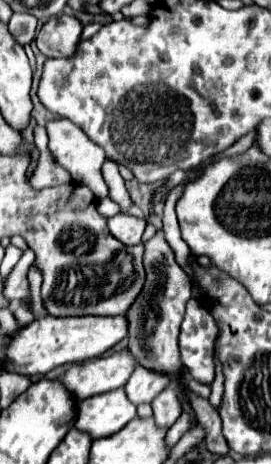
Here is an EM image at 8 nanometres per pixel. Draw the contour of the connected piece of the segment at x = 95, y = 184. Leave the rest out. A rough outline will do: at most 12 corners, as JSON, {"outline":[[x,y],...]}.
{"outline":[[68,119],[46,125],[48,149],[76,183],[108,195],[102,151]]}

